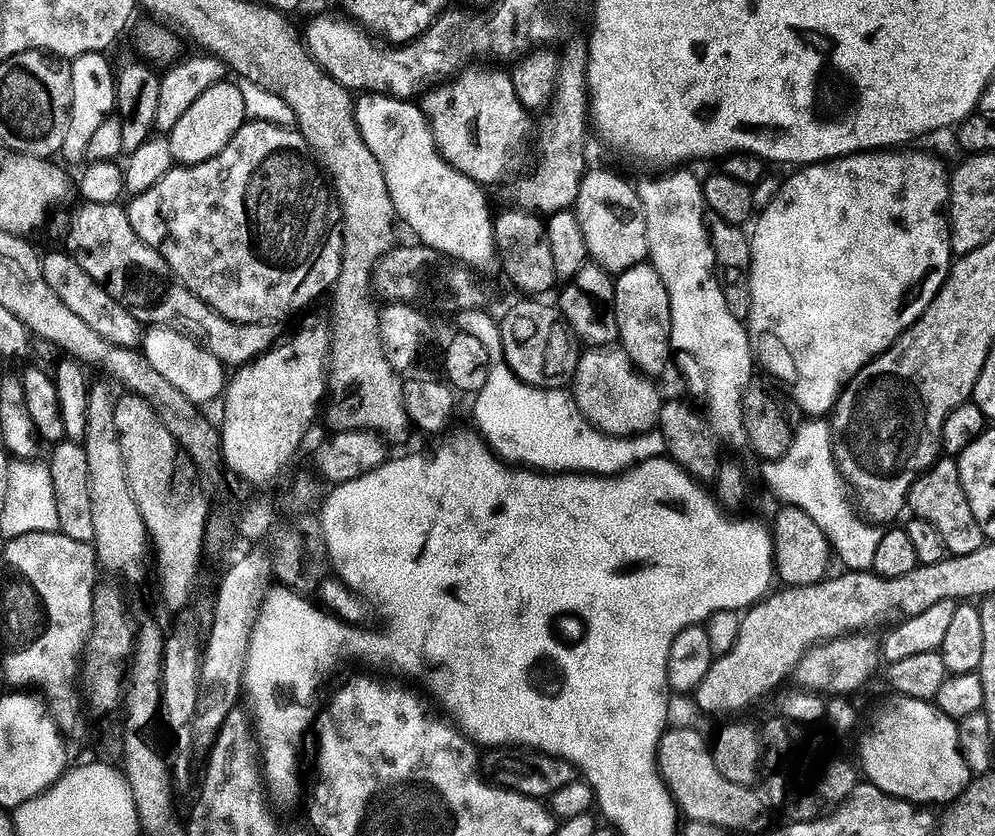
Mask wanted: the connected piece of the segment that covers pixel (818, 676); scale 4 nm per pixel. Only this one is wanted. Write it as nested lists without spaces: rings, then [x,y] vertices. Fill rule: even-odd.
[[[852,633],[812,648],[794,670],[797,685],[815,694],[835,697],[849,697],[862,689],[882,662],[879,639],[868,635]]]

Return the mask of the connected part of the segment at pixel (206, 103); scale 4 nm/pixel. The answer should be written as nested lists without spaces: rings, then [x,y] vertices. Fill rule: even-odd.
[[[221,82],[210,86],[190,110],[186,110],[185,116],[178,121],[178,126],[167,137],[170,142],[173,161],[177,165],[193,168],[202,162],[210,162],[210,158],[218,158],[226,146],[242,130],[242,126],[248,120],[246,105],[242,102],[242,90],[239,83]]]

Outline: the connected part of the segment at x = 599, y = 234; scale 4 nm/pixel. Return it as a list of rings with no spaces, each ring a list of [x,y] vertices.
[[[594,168],[585,171],[580,181],[574,211],[586,238],[589,261],[615,278],[649,259],[650,238],[644,203],[640,201],[639,191],[633,185],[631,188],[622,177],[604,168]]]

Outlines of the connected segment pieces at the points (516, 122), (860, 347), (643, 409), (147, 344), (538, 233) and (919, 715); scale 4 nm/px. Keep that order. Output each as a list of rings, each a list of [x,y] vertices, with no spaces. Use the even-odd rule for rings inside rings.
[[[472,66],[460,73],[459,76],[433,87],[428,97],[422,100],[422,111],[432,127],[438,150],[443,154],[444,160],[454,170],[466,174],[474,183],[481,186],[496,184],[508,172],[512,164],[512,151],[528,136],[529,109],[522,106],[518,94],[512,85],[512,77],[506,71],[491,72],[488,68]]]
[[[877,150],[875,152],[862,152],[854,156],[842,156],[838,160],[825,160],[822,164],[809,164],[801,167],[793,174],[789,180],[785,179],[780,185],[780,193],[778,198],[774,198],[774,202],[770,202],[770,206],[763,209],[759,213],[758,219],[755,221],[754,229],[750,239],[752,241],[752,315],[750,317],[750,333],[752,339],[752,349],[755,352],[755,359],[758,361],[759,367],[765,368],[767,375],[771,379],[779,382],[790,393],[796,405],[800,407],[801,413],[808,418],[824,418],[835,409],[836,403],[840,400],[840,395],[847,388],[848,383],[855,378],[871,360],[877,360],[888,348],[899,340],[903,332],[908,331],[921,316],[924,315],[931,304],[936,300],[936,296],[942,289],[944,283],[948,281],[949,274],[952,273],[952,265],[954,263],[954,253],[952,251],[952,242],[950,239],[950,201],[952,199],[952,189],[950,187],[949,169],[944,169],[944,164],[936,156],[931,156],[928,152],[908,152],[912,150]]]
[[[619,347],[592,348],[581,355],[577,364],[574,395],[584,417],[599,432],[607,436],[639,436],[657,431],[660,422],[665,401],[660,400],[656,384],[657,381],[644,375]]]
[[[152,328],[147,333],[142,345],[144,357],[166,378],[166,382],[171,382],[173,386],[178,386],[190,402],[198,406],[205,406],[211,400],[219,401],[226,392],[225,365],[221,364],[214,354],[210,354],[205,348],[200,347],[190,336],[184,336],[173,328]]]
[[[512,206],[509,212],[499,213],[495,221],[496,250],[499,263],[504,264],[508,280],[528,298],[544,298],[555,284],[558,277],[554,270],[554,250],[550,250],[547,223],[535,211]]]
[[[899,697],[882,705],[862,740],[860,754],[869,783],[917,806],[949,805],[974,779],[961,752],[959,725],[931,701]]]

